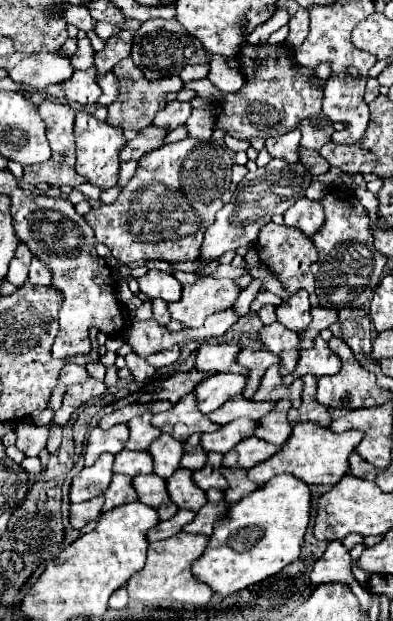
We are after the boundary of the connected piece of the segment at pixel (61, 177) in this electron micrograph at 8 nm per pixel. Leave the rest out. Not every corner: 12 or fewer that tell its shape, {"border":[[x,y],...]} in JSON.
{"border":[[57,100],[37,108],[53,156],[25,168],[37,186],[83,184],[75,172],[75,110]]}

